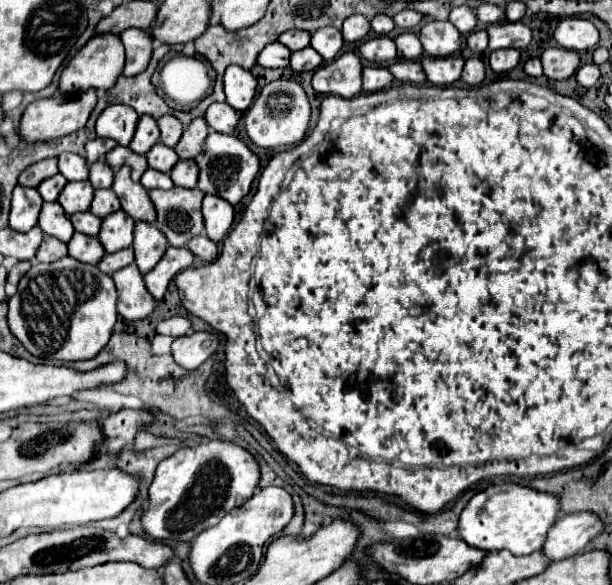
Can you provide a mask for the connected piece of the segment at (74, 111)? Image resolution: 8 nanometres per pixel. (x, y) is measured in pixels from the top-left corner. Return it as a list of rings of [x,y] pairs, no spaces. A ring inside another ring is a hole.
[[[88,89],[88,91],[84,91],[84,93],[76,95],[76,97],[54,95],[54,97],[48,97],[48,99],[34,101],[34,103],[30,103],[24,109],[24,115],[22,115],[20,125],[18,125],[18,135],[24,141],[30,141],[30,143],[52,141],[52,139],[70,135],[70,133],[74,133],[74,131],[78,131],[78,129],[82,129],[86,125],[88,115],[94,109],[94,105],[96,105],[96,93],[94,93],[94,89]]]

